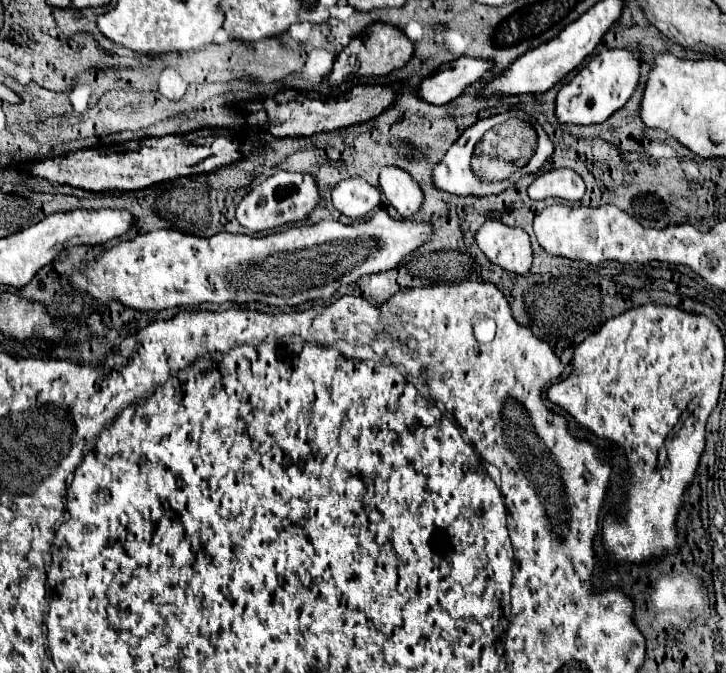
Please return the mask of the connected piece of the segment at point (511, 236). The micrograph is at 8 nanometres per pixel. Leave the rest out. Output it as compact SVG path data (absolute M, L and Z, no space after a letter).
M487 221L475 235L489 261L513 273L527 273L533 265L529 235L521 227L509 227L499 221Z

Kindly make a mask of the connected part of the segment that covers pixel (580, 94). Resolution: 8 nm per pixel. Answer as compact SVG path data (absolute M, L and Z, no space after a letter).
M629 47L629 49L609 49L599 51L577 75L571 83L567 83L559 95L557 95L557 119L561 123L575 123L575 125L591 125L591 123L603 123L609 119L615 111L619 111L635 93L641 77L641 49Z

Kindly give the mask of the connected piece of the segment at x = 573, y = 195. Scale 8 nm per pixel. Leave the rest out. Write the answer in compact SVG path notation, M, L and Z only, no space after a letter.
M553 169L541 173L527 189L531 199L559 197L567 201L579 201L585 195L585 181L571 169Z

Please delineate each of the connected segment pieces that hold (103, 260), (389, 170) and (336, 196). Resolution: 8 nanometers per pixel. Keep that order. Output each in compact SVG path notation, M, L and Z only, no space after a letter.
M377 211L371 219L361 221L361 223L345 225L345 223L339 223L339 221L321 221L317 225L301 225L301 227L293 227L293 229L289 229L285 233L273 233L273 235L261 237L261 239L255 239L255 237L249 237L249 235L231 235L231 233L217 233L213 237L195 237L195 235L187 235L187 233L181 233L181 231L175 231L175 229L161 229L161 231L143 233L143 235L137 235L135 239L127 239L127 241L117 243L113 249L105 251L99 259L91 261L87 265L87 269L83 269L81 273L73 275L71 277L71 285L75 289L85 289L91 297L95 297L99 301L117 299L125 307L133 307L133 309L139 309L139 311L151 311L151 309L153 311L159 311L159 309L169 309L169 307L193 307L193 305L205 303L205 301L211 301L211 303L227 303L227 301L249 303L249 301L259 301L259 303L265 303L265 305L295 307L295 305L309 303L309 301L315 301L315 299L329 299L343 283L355 283L359 277L363 277L367 273L383 273L383 271L389 271L389 269L399 267L403 263L403 259L407 259L421 245L425 245L427 241L431 241L433 233L435 233L435 227L429 221L419 221L419 223L417 221L409 221L409 219L397 221L387 211Z
M395 165L383 167L381 175L379 175L379 183L381 183L381 189L383 189L387 201L403 217L411 217L423 207L423 201L425 201L423 189L405 169L395 167Z
M353 177L341 181L333 189L333 203L345 217L359 221L379 207L381 191L367 181Z

